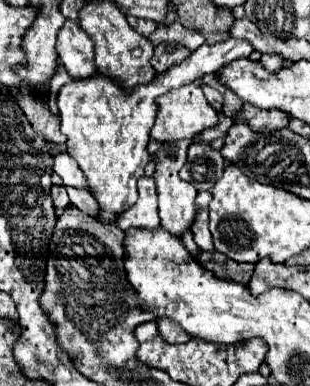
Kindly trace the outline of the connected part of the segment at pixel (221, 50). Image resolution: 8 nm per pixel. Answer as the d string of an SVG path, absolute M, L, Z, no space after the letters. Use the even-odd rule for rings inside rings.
M228 38L214 46L202 44L182 64L172 66L164 74L156 74L150 84L138 86L132 94L122 90L114 80L102 74L94 74L86 80L72 80L60 88L58 110L62 118L62 134L68 136L68 154L78 162L88 180L88 188L98 202L96 218L102 224L116 222L122 212L132 208L138 200L136 182L144 176L144 168L150 160L146 144L150 140L150 128L156 118L156 96L180 88L184 84L200 80L204 74L218 72L222 66L238 58L248 58L252 46L246 40Z

